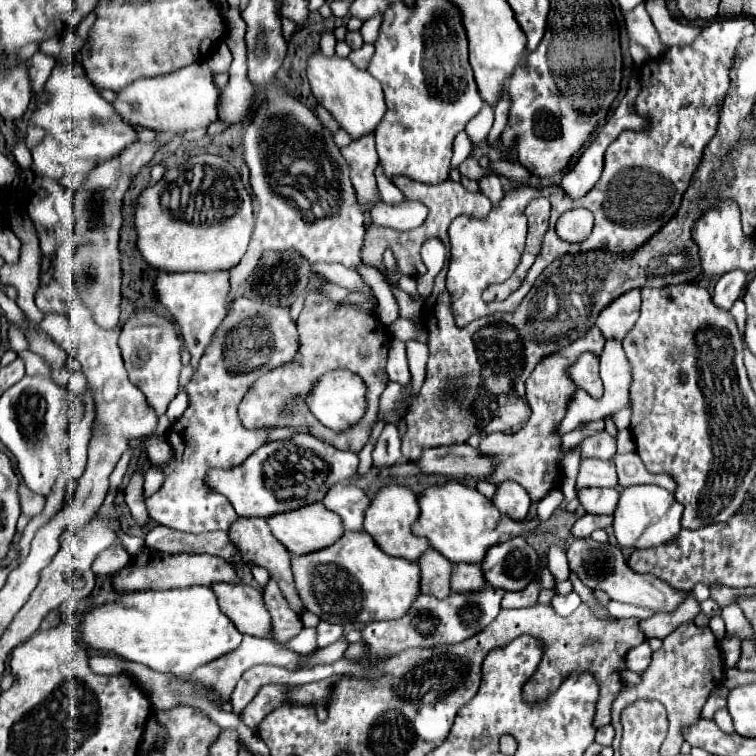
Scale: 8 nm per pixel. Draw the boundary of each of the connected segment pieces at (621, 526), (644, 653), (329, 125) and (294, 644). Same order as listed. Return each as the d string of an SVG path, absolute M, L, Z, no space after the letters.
M632 485L620 491L612 527L616 541L620 545L642 549L674 539L680 531L680 517L682 517L682 505L674 499L670 491L656 485Z
M642 643L642 645L636 645L636 647L628 649L628 653L624 657L624 663L630 671L642 673L648 667L650 659L652 659L652 649L650 649L648 643Z
M316 107L316 115L318 115L318 119L320 119L320 123L326 127L326 129L330 129L332 133L336 133L338 131L338 123L332 119L332 115L324 109L324 107Z
M302 629L302 633L298 637L294 637L290 643L286 643L286 647L296 653L310 653L312 649L318 647L316 629Z

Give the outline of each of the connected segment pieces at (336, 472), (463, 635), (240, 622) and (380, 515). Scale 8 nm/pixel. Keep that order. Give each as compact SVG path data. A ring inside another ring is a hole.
M296 435L288 441L270 441L262 445L242 465L234 469L212 469L206 475L206 481L210 481L208 485L214 487L218 493L228 497L228 501L232 503L232 507L240 517L270 517L274 513L282 513L282 511L290 511L322 501L332 485L342 483L356 473L356 461L358 461L358 453L340 451L310 435Z
M486 587L482 589L482 593L450 593L450 597L444 597L444 599L418 593L406 617L400 617L394 621L374 621L366 625L362 631L362 641L366 641L368 651L380 659L396 655L410 647L434 647L444 643L458 643L480 633L484 627L488 627L496 619L502 597L504 597L504 591L494 587Z
M246 583L238 585L210 585L218 597L222 611L234 621L240 633L254 637L270 637L270 615L266 611L262 593Z
M388 483L388 485L382 485L372 495L372 501L364 513L364 531L370 533L374 543L384 553L392 557L404 557L408 561L416 561L422 555L422 551L428 547L428 541L424 537L416 537L410 531L410 525L416 521L416 517L418 517L418 503L412 489L406 485Z

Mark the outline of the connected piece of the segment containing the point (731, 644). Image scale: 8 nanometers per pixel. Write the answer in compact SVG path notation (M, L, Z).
M724 637L720 641L720 653L722 653L722 661L724 661L724 669L732 669L736 667L740 659L741 641L738 637Z

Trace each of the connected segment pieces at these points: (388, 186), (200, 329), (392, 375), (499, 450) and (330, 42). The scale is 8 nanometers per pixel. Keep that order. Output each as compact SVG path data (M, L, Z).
M378 165L378 169L376 169L376 181L378 181L378 189L380 189L380 195L382 195L382 201L384 201L384 203L396 205L396 203L402 203L402 201L406 199L404 193L402 193L398 187L394 187L392 181L388 181L388 179L384 177L380 165Z
M158 271L154 281L154 295L156 301L166 309L168 317L180 329L182 339L192 353L192 367L196 369L198 359L202 357L206 345L212 341L212 335L228 309L228 271L214 271L214 273L164 273Z
M402 341L390 343L386 373L388 373L390 381L400 381L400 383L406 383L406 377L410 377L408 361L406 361L406 347Z
M594 327L588 335L574 341L574 345L560 349L558 353L552 353L550 357L546 357L544 361L540 361L536 365L536 369L532 371L532 375L526 381L526 399L532 409L532 415L526 421L526 425L516 433L510 433L510 435L490 433L490 435L482 437L482 441L480 441L480 447L478 447L480 451L500 459L500 467L490 477L490 481L494 485L500 485L502 481L516 481L518 485L522 485L528 491L528 495L534 503L538 503L548 491L562 485L564 457L570 451L562 449L562 437L558 435L558 425L568 411L568 403L574 399L574 395L578 391L574 381L570 381L570 377L566 377L566 369L568 369L568 365L574 365L574 361L582 353L592 351L592 353L598 353L598 357L600 357L602 349L604 349L604 337L602 337L600 329Z
M327 31L321 36L319 49L324 56L331 57L335 54L335 45L337 40L334 37L333 31Z

